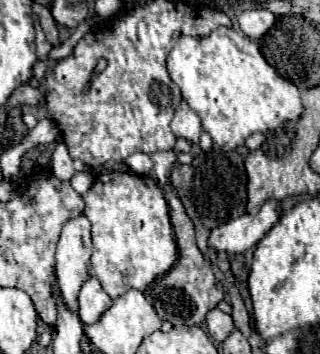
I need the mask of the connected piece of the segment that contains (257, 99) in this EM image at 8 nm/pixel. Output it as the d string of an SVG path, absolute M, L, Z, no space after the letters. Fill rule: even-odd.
M218 27L208 37L198 39L198 47L187 50L187 42L181 42L178 36L175 45L168 55L168 73L176 85L182 89L184 101L190 105L190 109L200 117L202 131L206 131L212 141L224 149L232 151L252 135L252 133L266 133L276 127L280 127L284 121L294 121L302 115L304 107L300 101L300 91L294 83L282 79L262 57L258 45L248 39L246 35L240 35L232 27Z

